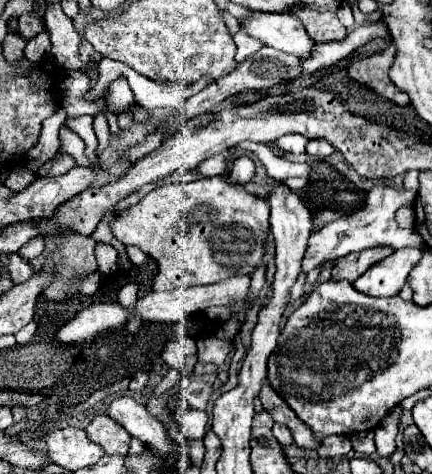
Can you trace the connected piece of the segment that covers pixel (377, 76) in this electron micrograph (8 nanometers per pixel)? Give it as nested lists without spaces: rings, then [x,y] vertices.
[[[386,47],[380,53],[374,53],[366,59],[360,59],[350,65],[350,77],[370,89],[374,89],[378,95],[394,101],[396,105],[406,105],[408,95],[400,91],[392,81],[390,81],[390,67],[394,63],[396,47]]]

